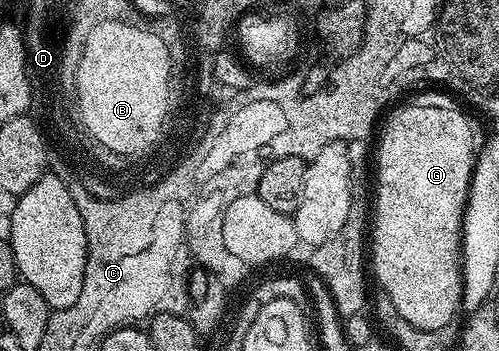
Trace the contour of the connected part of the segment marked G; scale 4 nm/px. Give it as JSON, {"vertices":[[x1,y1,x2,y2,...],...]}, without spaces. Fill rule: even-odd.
{"vertices":[[402,106,390,119,385,119,381,127,382,139,378,142,378,199,372,202,372,230,374,226,374,246,372,242,372,278,379,282,381,293,390,297,396,304,396,312,425,330,443,330,455,321,462,304,462,220,465,216,466,198,469,196,470,178,473,175,476,155,474,130,470,122,454,106]]}

